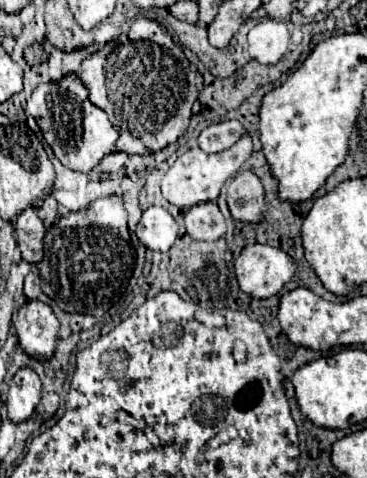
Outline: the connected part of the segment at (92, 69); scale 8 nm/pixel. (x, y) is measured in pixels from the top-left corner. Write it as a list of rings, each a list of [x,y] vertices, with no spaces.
[[[144,16],[136,18],[128,32],[124,32],[116,40],[108,42],[102,50],[82,60],[80,78],[90,92],[88,98],[92,100],[92,104],[104,108],[112,124],[118,128],[120,138],[116,142],[116,148],[128,154],[152,154],[160,152],[168,144],[174,144],[188,128],[192,116],[192,104],[202,88],[200,72],[186,60],[182,48],[174,44],[170,32],[160,22],[148,20]]]

